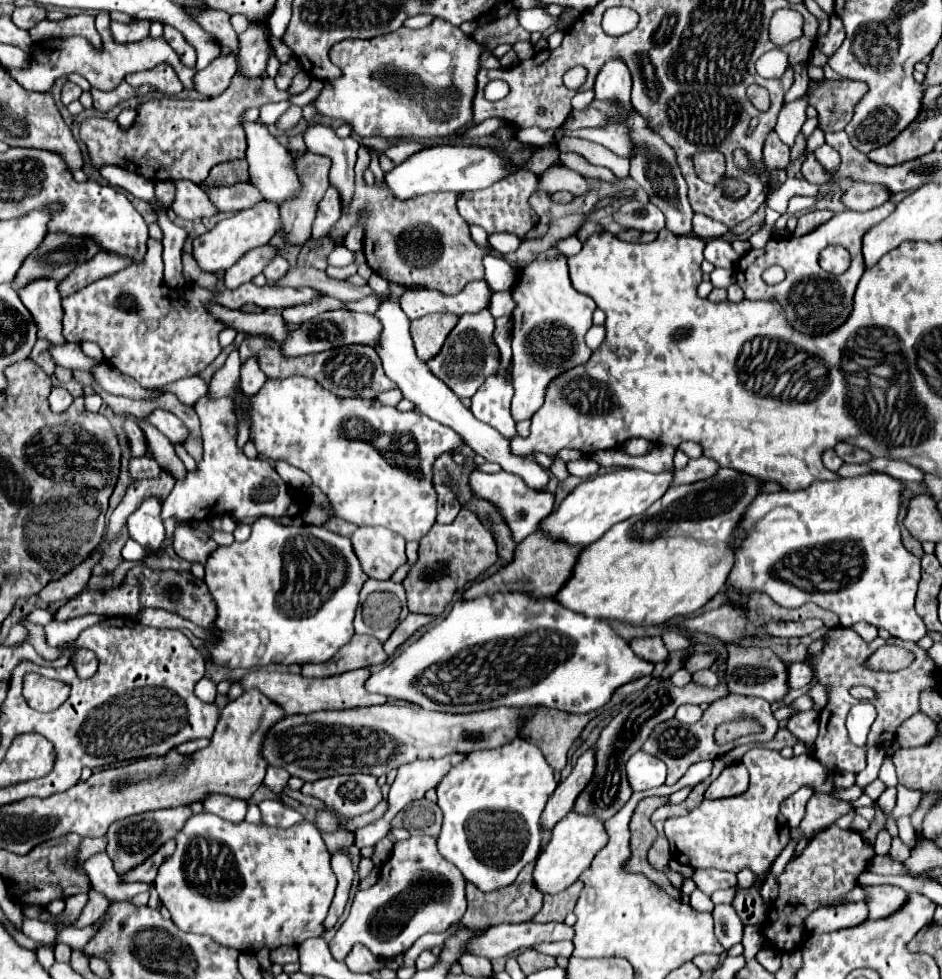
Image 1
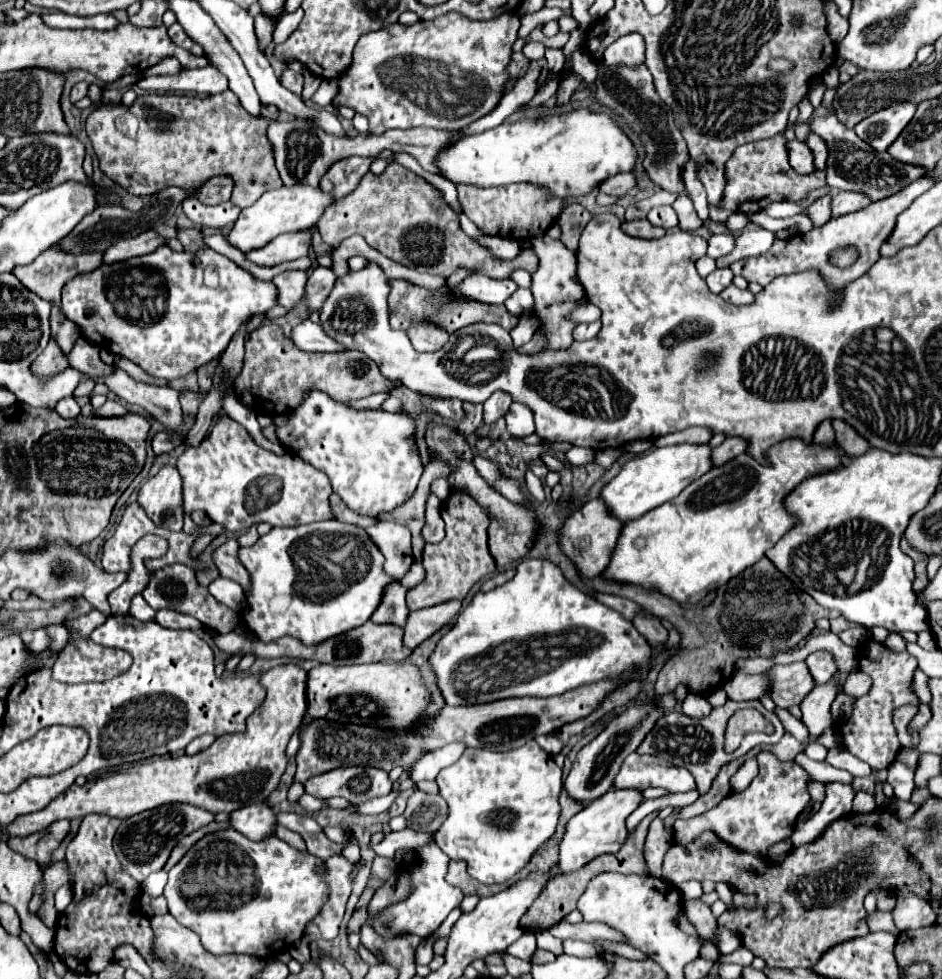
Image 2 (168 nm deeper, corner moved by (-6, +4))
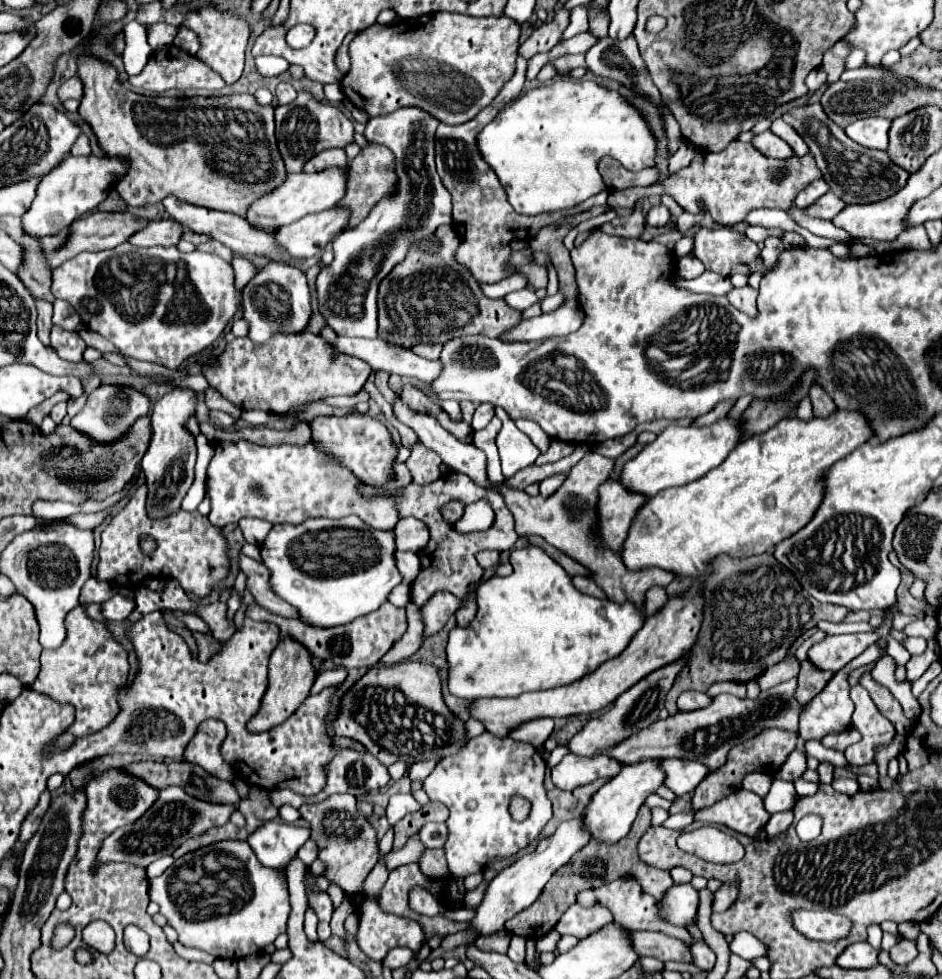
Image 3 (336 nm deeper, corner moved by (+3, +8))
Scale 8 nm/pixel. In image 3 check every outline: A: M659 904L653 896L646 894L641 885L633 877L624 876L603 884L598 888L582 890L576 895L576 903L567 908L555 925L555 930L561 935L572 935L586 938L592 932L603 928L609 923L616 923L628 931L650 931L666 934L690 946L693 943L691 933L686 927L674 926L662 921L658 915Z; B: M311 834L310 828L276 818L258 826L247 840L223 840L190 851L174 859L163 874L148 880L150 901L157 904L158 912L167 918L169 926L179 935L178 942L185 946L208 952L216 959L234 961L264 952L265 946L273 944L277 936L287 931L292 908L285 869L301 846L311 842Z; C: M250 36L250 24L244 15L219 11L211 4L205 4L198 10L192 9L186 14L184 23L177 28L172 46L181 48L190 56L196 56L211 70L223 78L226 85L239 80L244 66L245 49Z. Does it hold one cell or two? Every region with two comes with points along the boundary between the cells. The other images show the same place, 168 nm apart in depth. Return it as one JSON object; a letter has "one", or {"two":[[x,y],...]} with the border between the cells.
{"A":{"two":[[576,903],[583,906],[603,905],[612,915],[614,922]]},"B":{"two":[[246,840],[262,863],[270,867],[281,867],[284,870]]},"C":{"two":[[182,24],[186,25],[199,40],[199,46],[194,55]]}}

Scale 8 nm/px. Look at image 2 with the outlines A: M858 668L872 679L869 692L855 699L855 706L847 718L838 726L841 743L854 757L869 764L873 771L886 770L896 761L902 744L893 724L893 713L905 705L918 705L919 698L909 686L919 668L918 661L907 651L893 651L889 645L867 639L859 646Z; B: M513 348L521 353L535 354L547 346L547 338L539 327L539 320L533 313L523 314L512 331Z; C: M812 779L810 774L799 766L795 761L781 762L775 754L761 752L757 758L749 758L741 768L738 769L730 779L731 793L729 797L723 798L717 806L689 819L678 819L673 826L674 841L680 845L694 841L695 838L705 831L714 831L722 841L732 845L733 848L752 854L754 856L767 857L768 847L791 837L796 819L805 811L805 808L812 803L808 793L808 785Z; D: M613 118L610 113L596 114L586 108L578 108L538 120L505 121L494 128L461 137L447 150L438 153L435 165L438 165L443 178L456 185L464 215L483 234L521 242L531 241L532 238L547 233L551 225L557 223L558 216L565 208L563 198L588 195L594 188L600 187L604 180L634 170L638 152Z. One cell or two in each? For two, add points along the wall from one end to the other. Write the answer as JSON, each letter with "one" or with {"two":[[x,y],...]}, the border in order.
{"A":"one","B":{"two":[[539,327],[531,338],[517,349]]},"C":{"two":[[756,758],[758,765],[757,774],[744,789],[731,793]]},"D":{"two":[[455,184],[460,182],[485,187],[526,182],[540,186],[553,196],[561,199]]}}

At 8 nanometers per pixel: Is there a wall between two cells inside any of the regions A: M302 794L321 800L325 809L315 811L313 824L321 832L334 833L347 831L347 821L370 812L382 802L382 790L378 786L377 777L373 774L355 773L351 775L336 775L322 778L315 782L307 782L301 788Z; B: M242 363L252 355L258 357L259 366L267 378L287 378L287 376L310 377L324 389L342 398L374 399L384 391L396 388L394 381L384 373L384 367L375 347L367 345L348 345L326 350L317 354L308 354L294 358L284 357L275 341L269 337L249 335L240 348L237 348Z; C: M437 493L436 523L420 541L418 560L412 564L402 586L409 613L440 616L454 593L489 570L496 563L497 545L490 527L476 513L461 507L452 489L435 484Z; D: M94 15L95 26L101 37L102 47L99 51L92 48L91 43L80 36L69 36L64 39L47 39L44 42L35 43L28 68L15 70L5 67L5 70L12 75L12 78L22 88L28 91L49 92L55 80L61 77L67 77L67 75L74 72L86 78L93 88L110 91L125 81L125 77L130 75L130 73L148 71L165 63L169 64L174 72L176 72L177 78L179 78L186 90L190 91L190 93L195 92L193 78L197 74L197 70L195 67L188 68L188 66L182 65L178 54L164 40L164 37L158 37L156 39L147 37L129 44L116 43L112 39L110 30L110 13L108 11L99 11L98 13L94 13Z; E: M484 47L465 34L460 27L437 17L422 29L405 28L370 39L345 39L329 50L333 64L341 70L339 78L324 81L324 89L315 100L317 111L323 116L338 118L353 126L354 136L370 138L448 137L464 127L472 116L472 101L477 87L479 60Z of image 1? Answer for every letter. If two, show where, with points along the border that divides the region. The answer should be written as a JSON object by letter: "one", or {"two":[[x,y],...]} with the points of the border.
{"A":"one","B":"one","C":{"two":[[461,507],[449,523],[436,523]]},"D":"one","E":"one"}

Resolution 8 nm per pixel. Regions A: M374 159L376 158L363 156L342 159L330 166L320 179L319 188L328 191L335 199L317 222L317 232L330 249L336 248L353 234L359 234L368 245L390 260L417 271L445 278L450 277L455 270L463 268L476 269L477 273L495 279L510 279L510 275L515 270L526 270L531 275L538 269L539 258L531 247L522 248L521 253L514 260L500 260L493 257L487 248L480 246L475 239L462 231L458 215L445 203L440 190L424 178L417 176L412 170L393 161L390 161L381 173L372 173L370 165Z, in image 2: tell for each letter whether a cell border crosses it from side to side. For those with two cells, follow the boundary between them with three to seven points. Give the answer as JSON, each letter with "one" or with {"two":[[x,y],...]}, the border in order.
{"A":{"two":[[369,171],[359,180],[352,191],[344,197],[335,200]]}}

